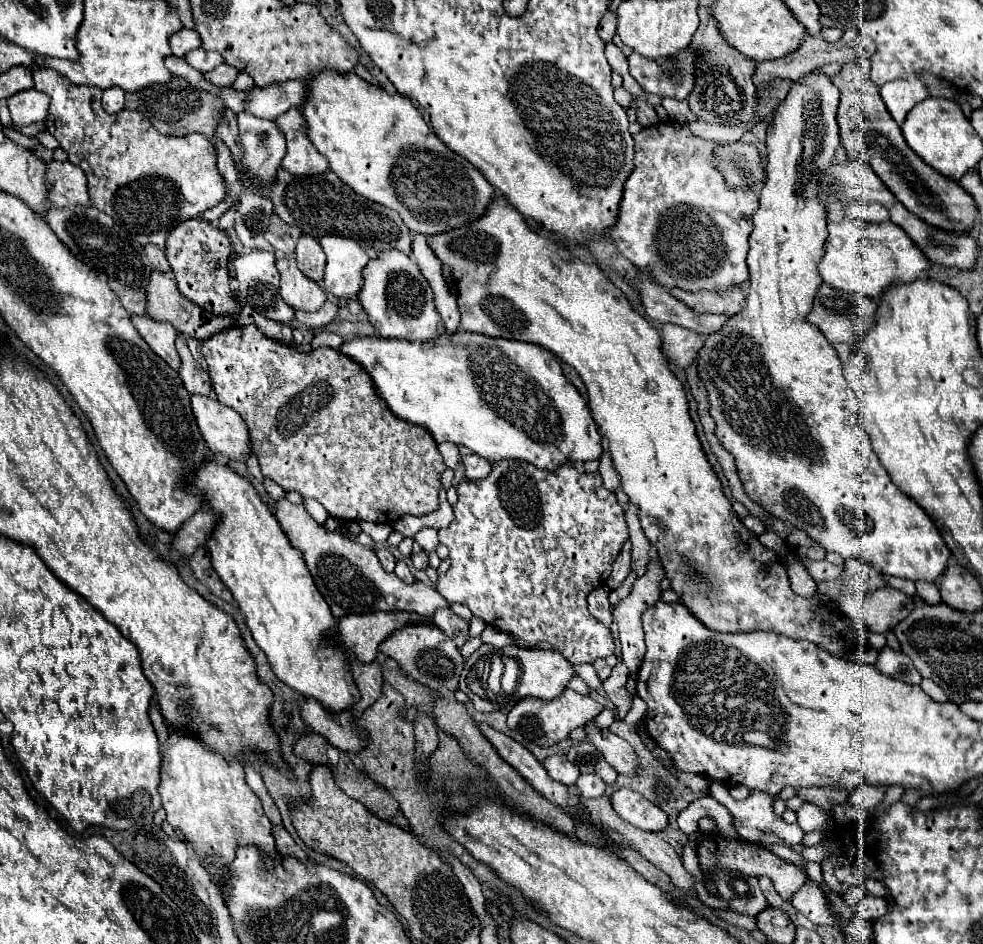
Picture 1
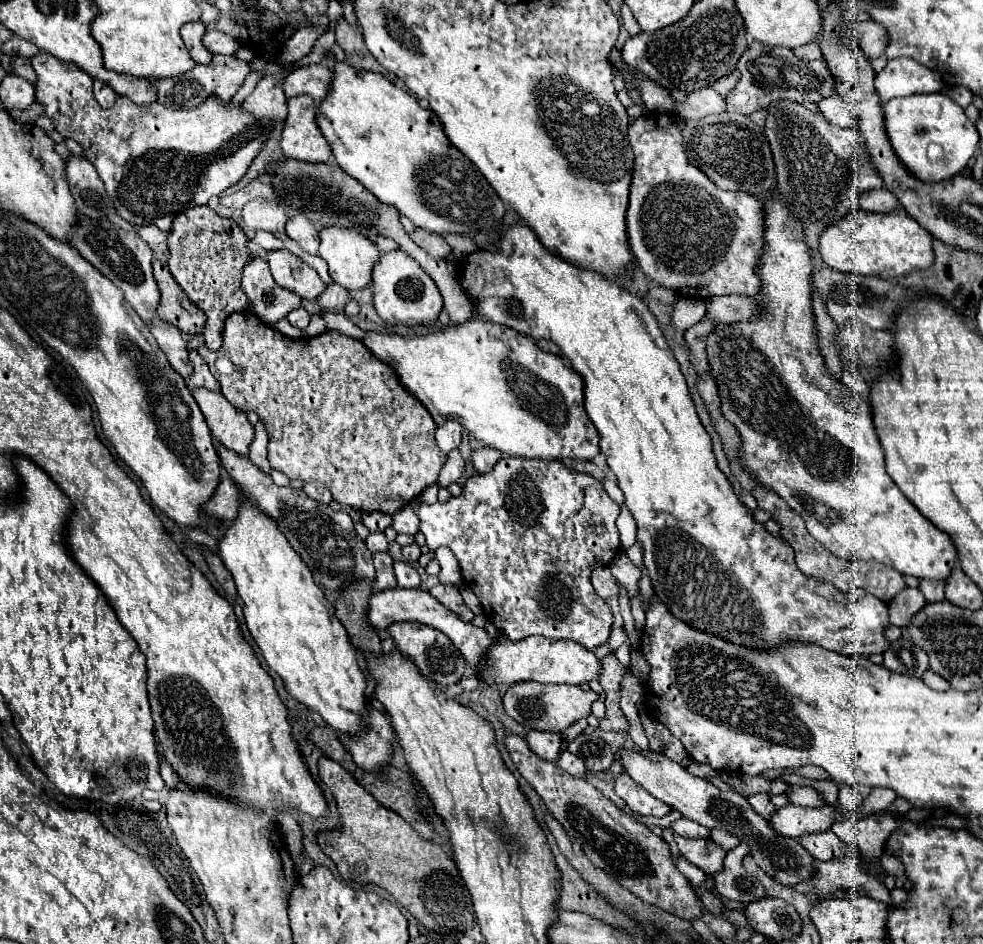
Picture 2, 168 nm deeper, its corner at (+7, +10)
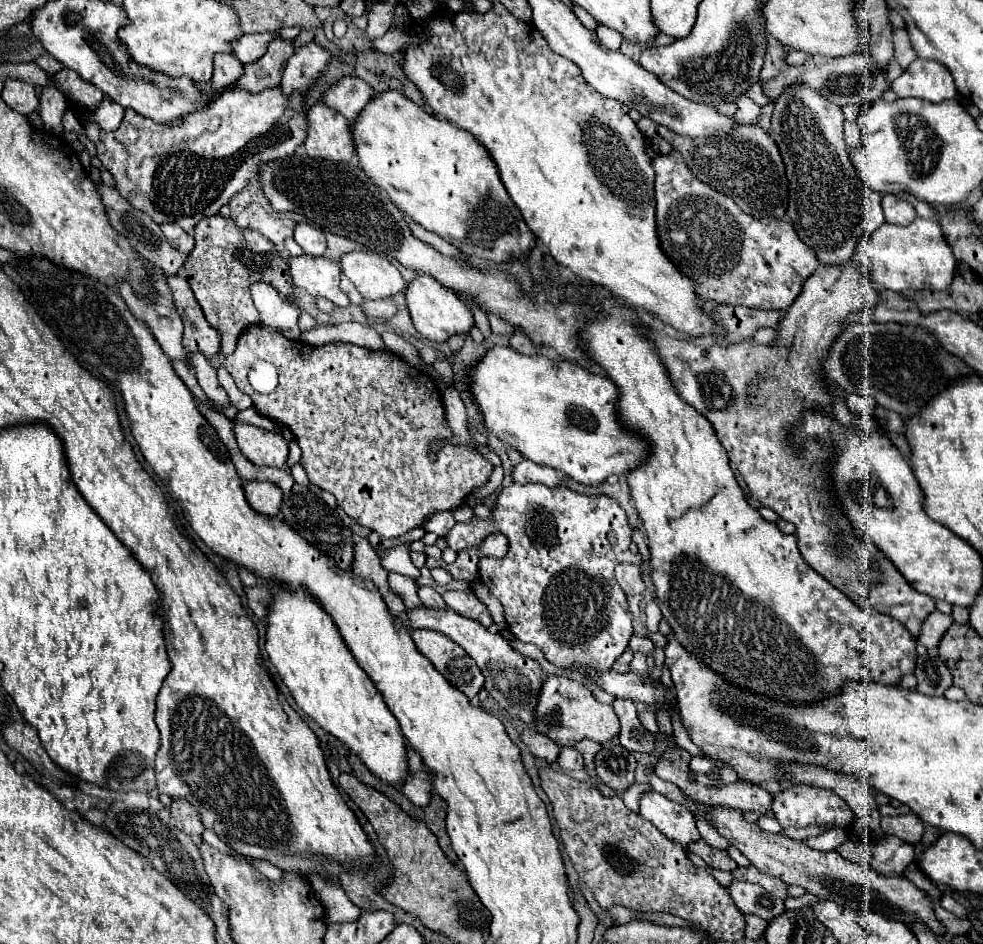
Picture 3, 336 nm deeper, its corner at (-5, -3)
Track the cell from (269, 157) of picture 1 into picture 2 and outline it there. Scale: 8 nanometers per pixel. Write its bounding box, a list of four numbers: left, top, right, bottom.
[242,74,286,124]

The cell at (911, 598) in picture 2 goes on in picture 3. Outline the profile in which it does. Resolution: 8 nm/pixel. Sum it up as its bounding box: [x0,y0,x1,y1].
[918,611,954,653]

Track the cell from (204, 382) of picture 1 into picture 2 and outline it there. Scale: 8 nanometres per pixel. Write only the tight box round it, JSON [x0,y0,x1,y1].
[186,346,218,390]

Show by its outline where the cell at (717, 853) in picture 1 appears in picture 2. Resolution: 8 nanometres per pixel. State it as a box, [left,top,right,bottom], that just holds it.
[676,836,726,876]

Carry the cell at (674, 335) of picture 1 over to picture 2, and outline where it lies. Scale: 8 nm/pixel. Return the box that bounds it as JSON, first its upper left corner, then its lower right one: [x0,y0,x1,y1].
[672,298,706,330]

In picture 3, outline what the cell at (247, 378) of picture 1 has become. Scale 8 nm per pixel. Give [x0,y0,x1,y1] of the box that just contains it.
[224,325,494,539]

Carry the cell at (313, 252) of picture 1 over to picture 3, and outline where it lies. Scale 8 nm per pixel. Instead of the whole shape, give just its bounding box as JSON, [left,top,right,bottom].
[294,223,326,255]

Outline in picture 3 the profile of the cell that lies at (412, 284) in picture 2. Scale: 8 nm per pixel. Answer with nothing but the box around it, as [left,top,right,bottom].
[406,273,474,343]

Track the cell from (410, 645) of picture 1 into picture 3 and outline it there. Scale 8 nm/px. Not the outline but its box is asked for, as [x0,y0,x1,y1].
[412,629,484,699]

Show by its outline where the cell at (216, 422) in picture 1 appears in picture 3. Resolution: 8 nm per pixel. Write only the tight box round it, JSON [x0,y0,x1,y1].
[234,425,288,469]

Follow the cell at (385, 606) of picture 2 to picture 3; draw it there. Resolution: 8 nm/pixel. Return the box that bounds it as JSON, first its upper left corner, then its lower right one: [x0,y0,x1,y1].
[408,607,542,723]

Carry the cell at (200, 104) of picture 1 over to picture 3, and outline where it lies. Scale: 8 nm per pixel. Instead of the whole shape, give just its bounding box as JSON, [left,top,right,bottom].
[236,39,294,91]

